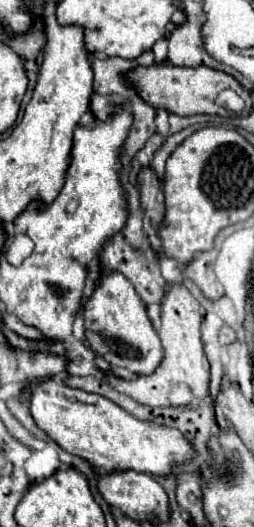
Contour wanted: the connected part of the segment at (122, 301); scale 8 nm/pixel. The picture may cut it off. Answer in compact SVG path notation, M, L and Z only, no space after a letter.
M111 272L111 276L99 274L91 298L85 304L85 336L89 346L101 354L111 366L127 368L133 374L153 374L163 360L161 340L147 316L145 304L139 300L133 284Z

